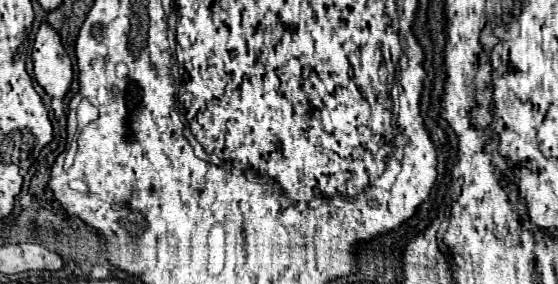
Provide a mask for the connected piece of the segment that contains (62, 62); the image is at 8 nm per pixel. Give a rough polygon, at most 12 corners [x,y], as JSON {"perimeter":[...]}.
{"perimeter":[[48,23],[38,29],[34,77],[52,99],[64,99],[72,61]]}

